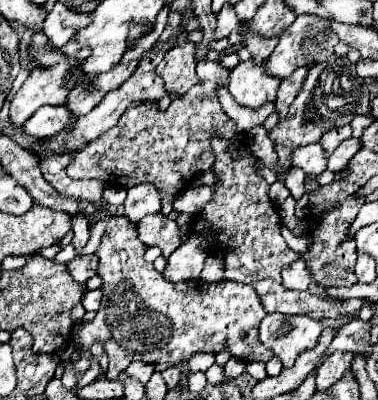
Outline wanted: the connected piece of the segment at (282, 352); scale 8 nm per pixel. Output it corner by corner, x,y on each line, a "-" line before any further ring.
267,315
261,321
261,343
275,351
283,367
293,367
299,353
315,347
323,325
307,315

